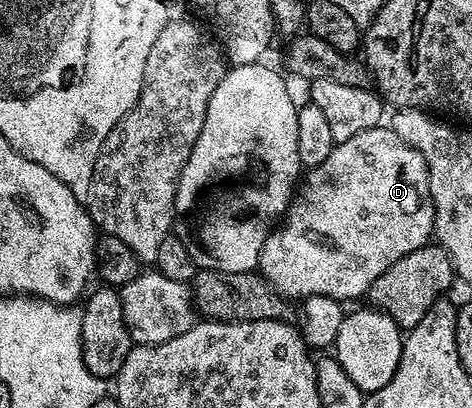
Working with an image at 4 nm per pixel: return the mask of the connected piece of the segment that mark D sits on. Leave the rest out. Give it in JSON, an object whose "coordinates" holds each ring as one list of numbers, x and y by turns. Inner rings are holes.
{"coordinates":[[381,124,366,132,358,132,358,136,350,136,350,140,335,143,330,156,327,156,322,164,309,169,303,175,298,186,298,193,288,203,288,209,283,215,282,221,269,234,266,244,262,248,258,270,279,294,289,300,303,300,317,294,318,296,336,298,341,304,344,304,347,303,347,298,363,299,368,293,370,284,374,284,374,280,378,280,378,276,382,276,382,272,386,272,386,268,390,268,390,264,402,260,402,256,410,256,410,252,414,252,414,248,429,245,435,229,436,209,430,196,430,180,428,179,426,160,422,160,420,153,414,148,410,148,410,144,406,144,406,140,402,140,402,136,398,136,387,125]]}

